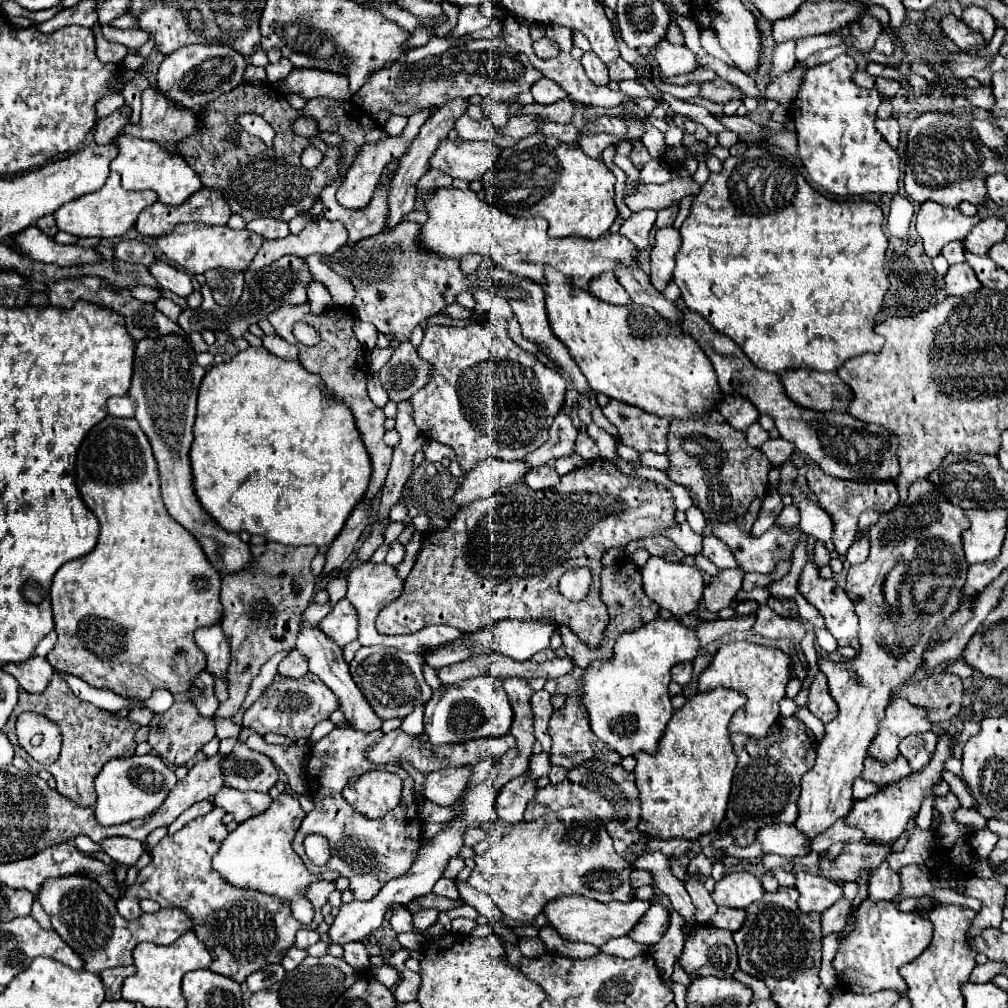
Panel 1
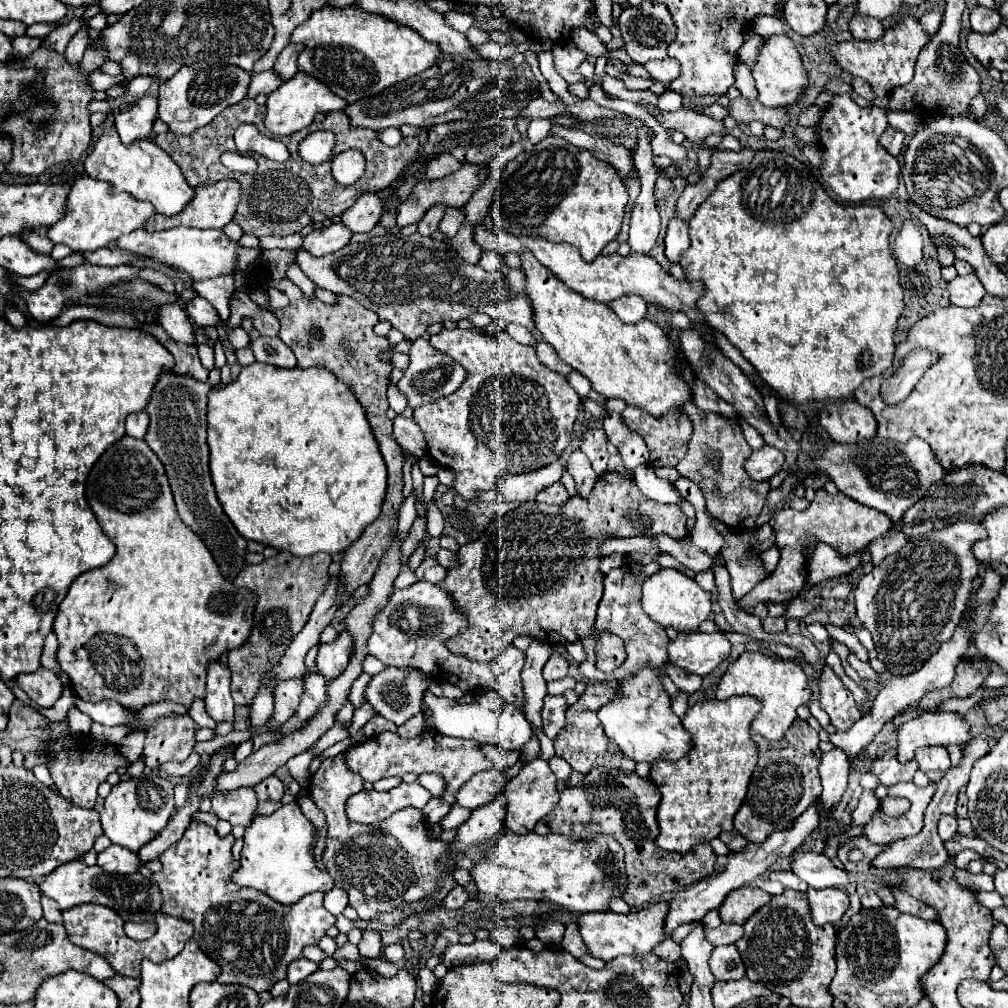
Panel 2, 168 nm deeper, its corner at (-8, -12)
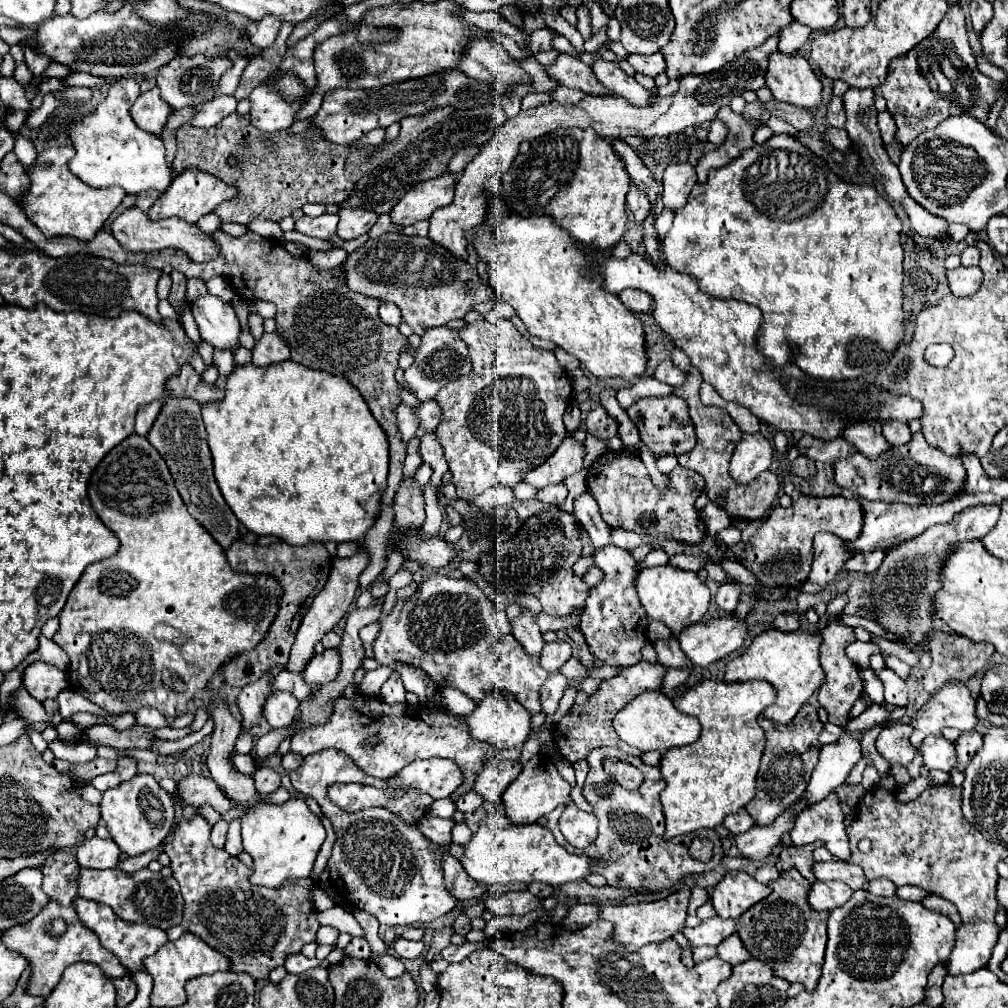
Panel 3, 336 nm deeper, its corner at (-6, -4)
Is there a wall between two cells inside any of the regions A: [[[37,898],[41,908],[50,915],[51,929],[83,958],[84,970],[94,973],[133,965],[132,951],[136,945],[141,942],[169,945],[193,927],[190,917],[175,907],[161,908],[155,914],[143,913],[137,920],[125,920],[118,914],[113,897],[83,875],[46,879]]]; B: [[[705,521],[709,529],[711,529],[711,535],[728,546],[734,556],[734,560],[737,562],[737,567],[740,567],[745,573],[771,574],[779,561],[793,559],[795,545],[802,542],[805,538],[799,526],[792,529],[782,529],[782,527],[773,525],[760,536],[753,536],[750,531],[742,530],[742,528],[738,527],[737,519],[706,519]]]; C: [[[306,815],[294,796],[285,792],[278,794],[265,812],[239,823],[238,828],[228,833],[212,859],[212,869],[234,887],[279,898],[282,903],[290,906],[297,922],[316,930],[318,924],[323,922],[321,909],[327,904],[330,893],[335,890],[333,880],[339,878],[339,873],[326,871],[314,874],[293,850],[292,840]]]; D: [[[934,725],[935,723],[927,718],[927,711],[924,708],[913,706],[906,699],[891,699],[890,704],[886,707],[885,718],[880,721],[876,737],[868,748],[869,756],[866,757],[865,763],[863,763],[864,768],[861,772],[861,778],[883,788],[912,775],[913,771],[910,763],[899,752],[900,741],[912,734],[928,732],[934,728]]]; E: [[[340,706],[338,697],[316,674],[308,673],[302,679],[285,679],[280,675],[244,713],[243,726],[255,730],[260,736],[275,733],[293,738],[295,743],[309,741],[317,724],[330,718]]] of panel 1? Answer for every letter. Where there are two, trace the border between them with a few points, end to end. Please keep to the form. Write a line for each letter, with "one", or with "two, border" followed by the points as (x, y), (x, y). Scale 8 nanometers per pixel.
A: one
B: one
C: two, border (332, 881), (320, 878), (306, 888), (304, 894), (313, 906), (314, 914), (305, 925)
D: two, border (869, 754), (872, 758), (879, 759), (882, 762), (888, 762), (900, 755)
E: one

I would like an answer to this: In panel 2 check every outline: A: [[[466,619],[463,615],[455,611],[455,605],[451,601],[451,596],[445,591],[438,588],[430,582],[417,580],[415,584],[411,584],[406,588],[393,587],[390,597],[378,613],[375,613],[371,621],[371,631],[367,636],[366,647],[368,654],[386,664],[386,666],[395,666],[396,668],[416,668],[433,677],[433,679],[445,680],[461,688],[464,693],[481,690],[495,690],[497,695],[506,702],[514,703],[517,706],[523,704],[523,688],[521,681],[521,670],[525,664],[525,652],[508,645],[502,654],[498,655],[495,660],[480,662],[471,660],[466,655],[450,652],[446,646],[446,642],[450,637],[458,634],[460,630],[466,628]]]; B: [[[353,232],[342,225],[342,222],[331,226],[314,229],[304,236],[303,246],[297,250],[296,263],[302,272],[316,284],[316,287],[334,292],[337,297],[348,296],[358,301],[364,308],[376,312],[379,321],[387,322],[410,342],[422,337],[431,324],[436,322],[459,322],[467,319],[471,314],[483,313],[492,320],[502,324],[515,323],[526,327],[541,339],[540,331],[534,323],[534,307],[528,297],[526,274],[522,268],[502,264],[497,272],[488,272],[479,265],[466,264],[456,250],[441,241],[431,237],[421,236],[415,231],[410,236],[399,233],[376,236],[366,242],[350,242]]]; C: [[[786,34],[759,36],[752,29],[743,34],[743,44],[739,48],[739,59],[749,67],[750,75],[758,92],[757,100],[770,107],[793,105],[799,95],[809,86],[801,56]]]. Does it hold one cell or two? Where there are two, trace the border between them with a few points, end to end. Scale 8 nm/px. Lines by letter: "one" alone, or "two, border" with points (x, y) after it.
A: one
B: two, border (350, 242), (332, 253), (321, 256), (311, 255), (303, 246)
C: two, border (763, 37), (755, 60), (750, 67)

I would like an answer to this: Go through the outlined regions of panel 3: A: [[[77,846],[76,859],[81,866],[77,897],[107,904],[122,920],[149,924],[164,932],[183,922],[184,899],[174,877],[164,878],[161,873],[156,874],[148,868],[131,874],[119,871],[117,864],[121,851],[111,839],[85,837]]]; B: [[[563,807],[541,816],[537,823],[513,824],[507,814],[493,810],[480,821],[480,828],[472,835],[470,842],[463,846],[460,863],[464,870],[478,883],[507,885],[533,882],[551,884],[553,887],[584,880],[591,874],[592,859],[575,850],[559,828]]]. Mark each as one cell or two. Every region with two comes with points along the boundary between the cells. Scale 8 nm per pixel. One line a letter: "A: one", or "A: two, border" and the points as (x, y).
A: two, border (116, 867), (98, 868), (81, 868)
B: two, border (537, 823), (543, 825), (569, 852), (577, 851)

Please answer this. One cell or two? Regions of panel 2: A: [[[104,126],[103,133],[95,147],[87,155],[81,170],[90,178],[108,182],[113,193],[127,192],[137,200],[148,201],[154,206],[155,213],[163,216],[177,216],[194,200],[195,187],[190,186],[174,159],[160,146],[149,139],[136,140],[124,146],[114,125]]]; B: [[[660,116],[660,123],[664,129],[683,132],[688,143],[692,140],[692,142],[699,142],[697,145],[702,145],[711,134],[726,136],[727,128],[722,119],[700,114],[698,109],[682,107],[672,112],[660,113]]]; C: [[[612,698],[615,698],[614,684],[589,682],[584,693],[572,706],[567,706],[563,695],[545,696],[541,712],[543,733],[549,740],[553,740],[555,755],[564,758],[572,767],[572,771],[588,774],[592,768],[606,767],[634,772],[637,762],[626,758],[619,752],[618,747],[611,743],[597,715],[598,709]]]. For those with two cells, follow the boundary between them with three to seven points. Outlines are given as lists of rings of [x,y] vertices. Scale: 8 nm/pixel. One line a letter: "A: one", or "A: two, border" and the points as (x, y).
A: one
B: one
C: two, border (567, 706), (564, 712), (564, 724), (557, 733), (555, 741)

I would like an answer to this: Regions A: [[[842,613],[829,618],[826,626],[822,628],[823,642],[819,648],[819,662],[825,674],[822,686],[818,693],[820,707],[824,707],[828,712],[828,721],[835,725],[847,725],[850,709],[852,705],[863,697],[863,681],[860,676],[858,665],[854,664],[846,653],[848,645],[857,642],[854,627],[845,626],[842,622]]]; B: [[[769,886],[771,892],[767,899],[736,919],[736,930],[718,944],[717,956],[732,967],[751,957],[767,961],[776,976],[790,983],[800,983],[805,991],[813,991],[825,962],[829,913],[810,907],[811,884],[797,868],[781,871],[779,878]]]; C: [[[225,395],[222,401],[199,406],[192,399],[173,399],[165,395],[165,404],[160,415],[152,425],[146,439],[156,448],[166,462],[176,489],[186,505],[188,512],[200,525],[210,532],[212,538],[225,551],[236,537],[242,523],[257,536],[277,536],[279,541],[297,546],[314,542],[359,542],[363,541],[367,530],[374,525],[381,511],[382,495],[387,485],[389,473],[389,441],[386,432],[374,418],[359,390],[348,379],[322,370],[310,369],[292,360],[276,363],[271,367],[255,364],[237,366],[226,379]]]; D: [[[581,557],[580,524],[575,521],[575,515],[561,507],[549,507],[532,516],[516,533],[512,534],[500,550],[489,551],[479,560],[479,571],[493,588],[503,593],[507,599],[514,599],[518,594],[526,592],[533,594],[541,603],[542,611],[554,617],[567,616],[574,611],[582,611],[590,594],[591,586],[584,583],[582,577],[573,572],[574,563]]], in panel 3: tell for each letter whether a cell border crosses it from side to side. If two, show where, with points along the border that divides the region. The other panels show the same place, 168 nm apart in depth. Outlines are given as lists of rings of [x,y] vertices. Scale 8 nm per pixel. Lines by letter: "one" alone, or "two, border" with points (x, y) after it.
A: one
B: two, border (736, 931), (743, 944), (751, 956)
C: two, border (201, 407), (215, 482), (223, 500), (240, 523)
D: one

